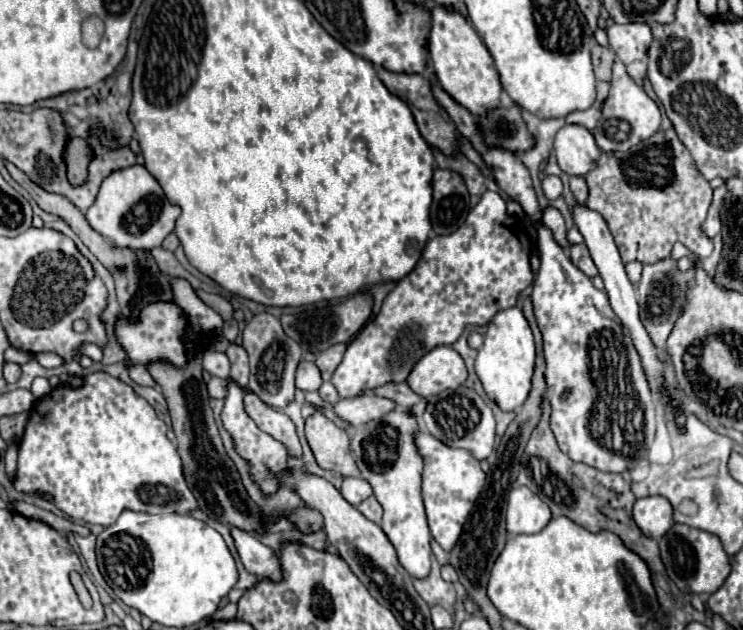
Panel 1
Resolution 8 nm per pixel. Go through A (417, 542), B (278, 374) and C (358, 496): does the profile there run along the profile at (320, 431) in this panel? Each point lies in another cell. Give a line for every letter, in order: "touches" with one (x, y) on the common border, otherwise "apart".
A: touches (352, 455)
B: apart
C: touches (351, 476)

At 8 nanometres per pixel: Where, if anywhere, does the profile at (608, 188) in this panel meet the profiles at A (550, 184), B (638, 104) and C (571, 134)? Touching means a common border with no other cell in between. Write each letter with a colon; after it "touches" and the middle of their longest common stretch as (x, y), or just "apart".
A: apart
B: touches (633, 145)
C: touches (595, 165)

